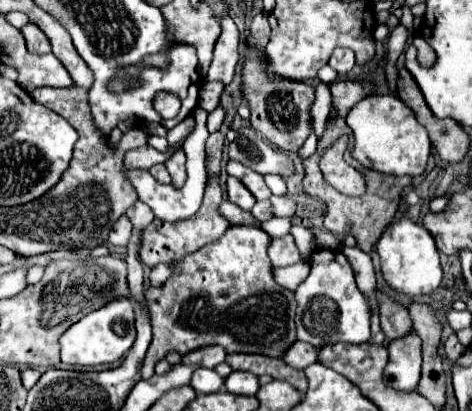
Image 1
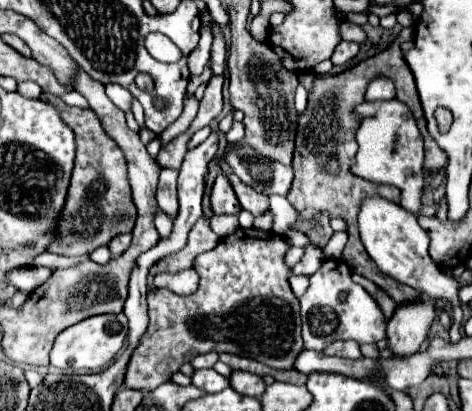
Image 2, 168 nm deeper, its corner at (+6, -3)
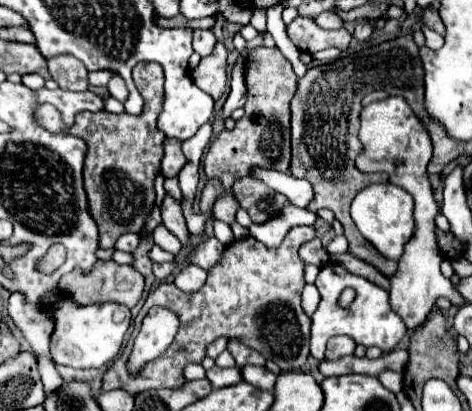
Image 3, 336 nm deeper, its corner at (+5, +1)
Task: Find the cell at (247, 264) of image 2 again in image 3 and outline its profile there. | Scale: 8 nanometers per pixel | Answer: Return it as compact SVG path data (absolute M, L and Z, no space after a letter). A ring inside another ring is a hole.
M295 226L279 248L267 248L253 236L233 240L229 246L225 246L219 262L209 270L205 286L193 294L183 294L171 282L161 282L147 296L141 312L137 314L131 340L122 349L115 364L105 372L103 390L123 388L129 394L137 394L155 388L179 388L185 382L183 368L189 362L201 362L207 346L219 336L227 336L227 340L241 340L267 360L273 360L281 370L301 368L309 356L311 320L301 308L301 290L305 280L303 262L299 260L297 250L311 238L315 238L313 226ZM151 306L171 308L179 316L181 326L173 344L157 360L147 362L141 372L133 376L127 368L127 360L141 329L141 320Z

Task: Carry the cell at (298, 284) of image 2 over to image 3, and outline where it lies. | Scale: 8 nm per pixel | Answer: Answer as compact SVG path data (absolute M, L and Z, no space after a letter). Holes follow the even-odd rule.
M307 284L303 288L301 300L303 300L303 310L307 312L307 316L311 316L313 310L317 308L317 304L319 304L319 292L317 292L317 288L313 284Z

